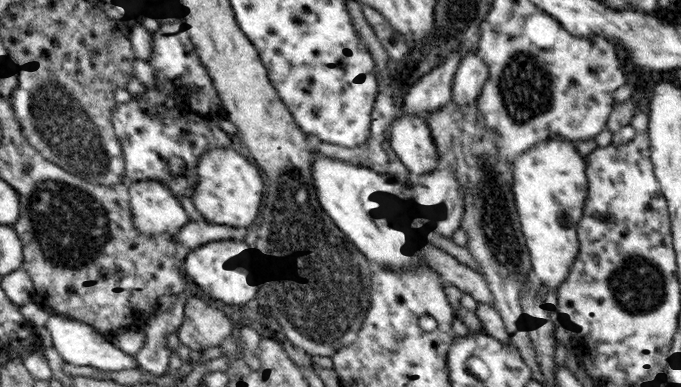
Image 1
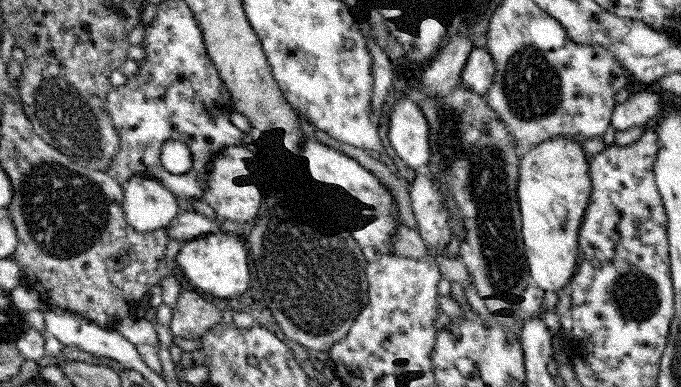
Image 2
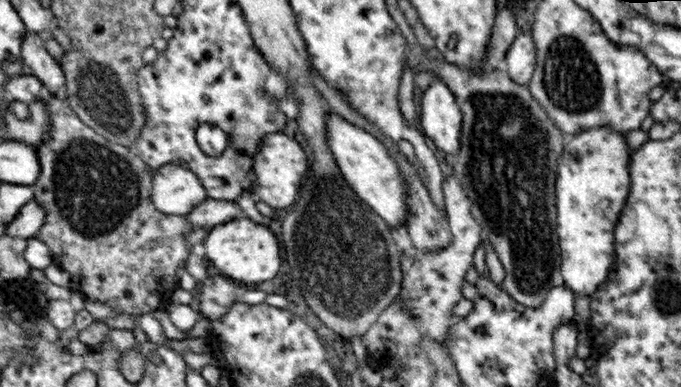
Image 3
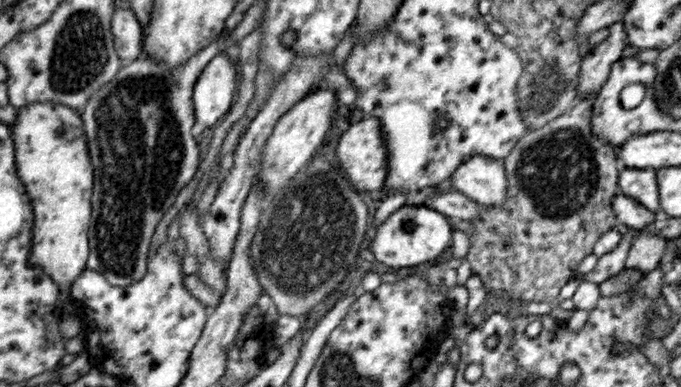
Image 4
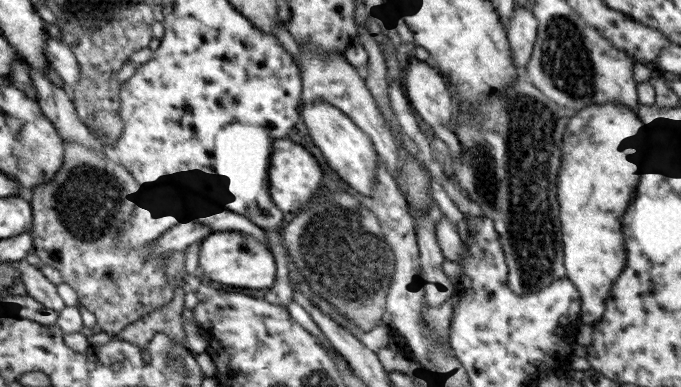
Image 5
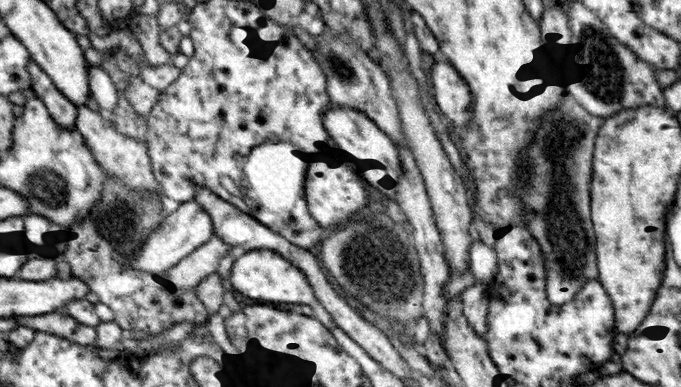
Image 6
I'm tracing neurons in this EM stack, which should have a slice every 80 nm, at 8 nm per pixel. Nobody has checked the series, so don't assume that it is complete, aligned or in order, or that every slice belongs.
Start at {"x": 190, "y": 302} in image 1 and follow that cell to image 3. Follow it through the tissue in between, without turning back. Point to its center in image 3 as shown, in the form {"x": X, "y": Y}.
{"x": 217, "y": 294}

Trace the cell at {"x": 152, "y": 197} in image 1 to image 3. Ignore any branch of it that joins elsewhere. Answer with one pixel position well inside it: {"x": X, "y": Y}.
{"x": 176, "y": 192}

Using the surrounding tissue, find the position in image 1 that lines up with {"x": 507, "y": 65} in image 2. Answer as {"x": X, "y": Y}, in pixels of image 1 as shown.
{"x": 504, "y": 64}

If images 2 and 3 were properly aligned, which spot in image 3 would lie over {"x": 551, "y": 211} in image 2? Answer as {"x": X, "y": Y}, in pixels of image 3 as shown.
{"x": 584, "y": 206}

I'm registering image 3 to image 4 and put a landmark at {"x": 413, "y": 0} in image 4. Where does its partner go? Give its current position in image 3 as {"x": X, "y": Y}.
{"x": 239, "y": 17}

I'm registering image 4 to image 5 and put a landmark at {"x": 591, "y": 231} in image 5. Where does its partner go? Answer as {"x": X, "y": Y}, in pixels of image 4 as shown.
{"x": 60, "y": 224}

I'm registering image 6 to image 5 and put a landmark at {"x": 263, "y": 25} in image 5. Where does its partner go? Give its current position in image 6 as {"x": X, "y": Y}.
{"x": 294, "y": 39}

